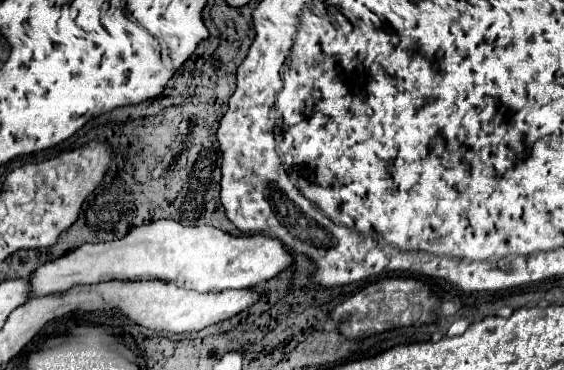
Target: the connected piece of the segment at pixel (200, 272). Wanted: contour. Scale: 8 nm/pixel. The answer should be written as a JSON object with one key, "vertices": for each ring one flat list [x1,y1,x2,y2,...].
{"vertices":[[157,220,131,228,125,238,81,248,39,266,29,278,33,296,65,292,79,284,101,284,111,280,163,280,185,290,221,292,229,288,253,288,293,266,291,252,263,234,231,236,213,226,183,226,175,220]]}

